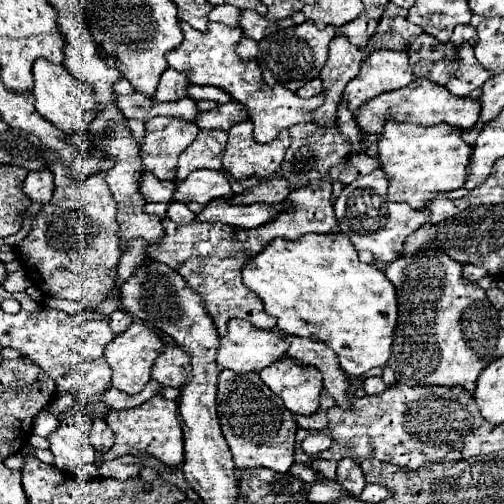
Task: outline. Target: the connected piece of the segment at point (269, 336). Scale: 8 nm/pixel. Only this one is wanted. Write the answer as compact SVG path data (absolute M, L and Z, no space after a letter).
M230 319L228 321L228 333L224 337L220 337L220 345L218 345L218 353L216 353L216 363L218 369L232 369L236 373L258 373L264 367L272 365L276 359L284 357L288 349L288 343L284 339L282 333L272 333L272 331L262 331L256 329L254 325L250 325L248 321L240 321L240 319Z

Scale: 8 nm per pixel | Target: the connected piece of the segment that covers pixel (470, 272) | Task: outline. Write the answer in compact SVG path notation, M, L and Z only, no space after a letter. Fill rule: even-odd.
M464 265L464 269L462 269L462 277L466 279L466 281L478 281L480 277L484 277L486 275L486 269L484 267L476 267L476 265Z

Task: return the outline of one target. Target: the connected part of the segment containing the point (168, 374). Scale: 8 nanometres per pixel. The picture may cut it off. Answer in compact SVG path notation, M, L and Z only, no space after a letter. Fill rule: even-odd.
M166 343L152 367L152 379L162 385L180 387L190 373L190 355L176 343Z

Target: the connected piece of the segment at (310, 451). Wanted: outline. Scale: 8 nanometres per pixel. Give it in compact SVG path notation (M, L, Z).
M310 433L304 441L302 441L302 451L306 455L312 457L312 461L320 459L320 453L330 449L334 443L332 443L332 437L324 435L324 433Z

